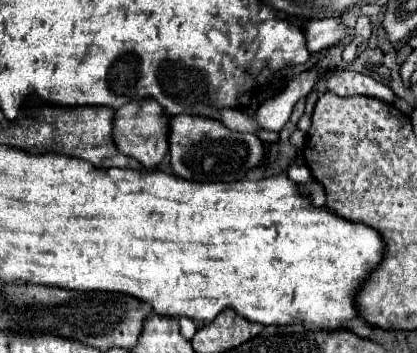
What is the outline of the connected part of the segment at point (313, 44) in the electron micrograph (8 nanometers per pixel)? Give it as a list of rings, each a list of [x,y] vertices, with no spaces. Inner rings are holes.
[[[312,19],[304,27],[306,47],[310,53],[328,49],[332,43],[344,39],[348,33],[350,27],[346,27],[340,19]]]

